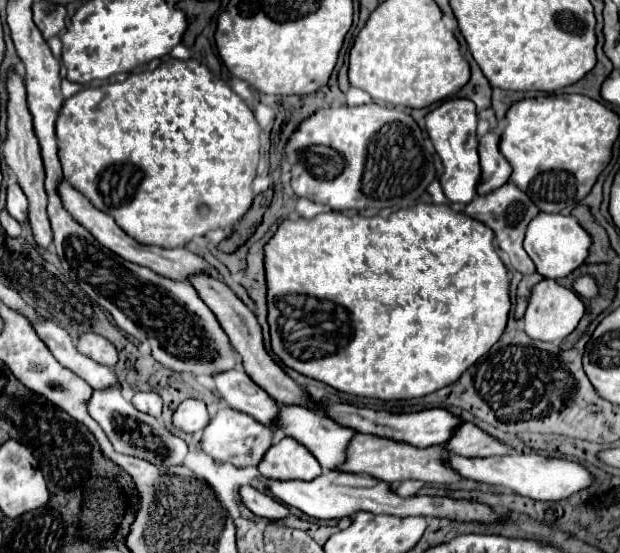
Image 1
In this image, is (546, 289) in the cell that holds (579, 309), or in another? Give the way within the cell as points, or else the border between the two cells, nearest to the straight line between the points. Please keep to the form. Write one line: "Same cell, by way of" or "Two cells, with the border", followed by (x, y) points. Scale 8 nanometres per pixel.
Same cell, by way of (564, 296)

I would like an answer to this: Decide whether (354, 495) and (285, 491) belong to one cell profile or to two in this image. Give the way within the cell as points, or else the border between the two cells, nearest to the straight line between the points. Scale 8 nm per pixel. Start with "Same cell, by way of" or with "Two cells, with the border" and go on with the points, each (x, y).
Same cell, by way of (345, 490), (317, 502)

